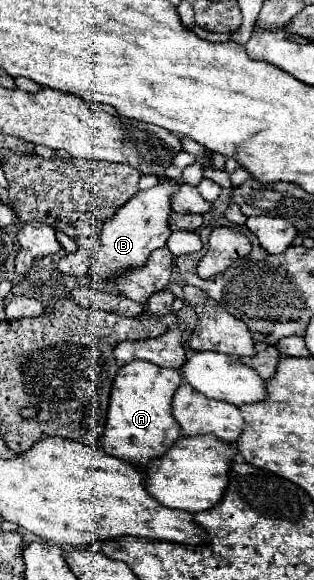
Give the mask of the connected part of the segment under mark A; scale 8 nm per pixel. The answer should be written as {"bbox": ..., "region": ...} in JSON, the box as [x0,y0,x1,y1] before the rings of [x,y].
{"bbox":[103,361,181,465],"region":[[[131,361],[117,371],[109,397],[107,425],[103,433],[103,451],[131,461],[133,465],[149,465],[151,459],[161,457],[173,441],[181,437],[181,429],[171,415],[171,397],[181,385],[181,375],[177,369],[159,367],[145,361]]]}

